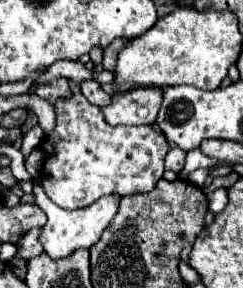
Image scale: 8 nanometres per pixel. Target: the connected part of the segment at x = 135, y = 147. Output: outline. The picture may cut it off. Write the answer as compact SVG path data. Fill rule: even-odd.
M70 82L70 92L70 98L58 98L58 102L54 104L56 128L52 134L44 136L40 146L44 152L40 178L48 198L60 208L76 210L86 208L108 194L118 194L120 198L124 198L132 194L150 192L164 174L164 154L170 148L166 138L162 138L162 134L152 126L108 126L102 116L102 110L82 98L78 82Z

